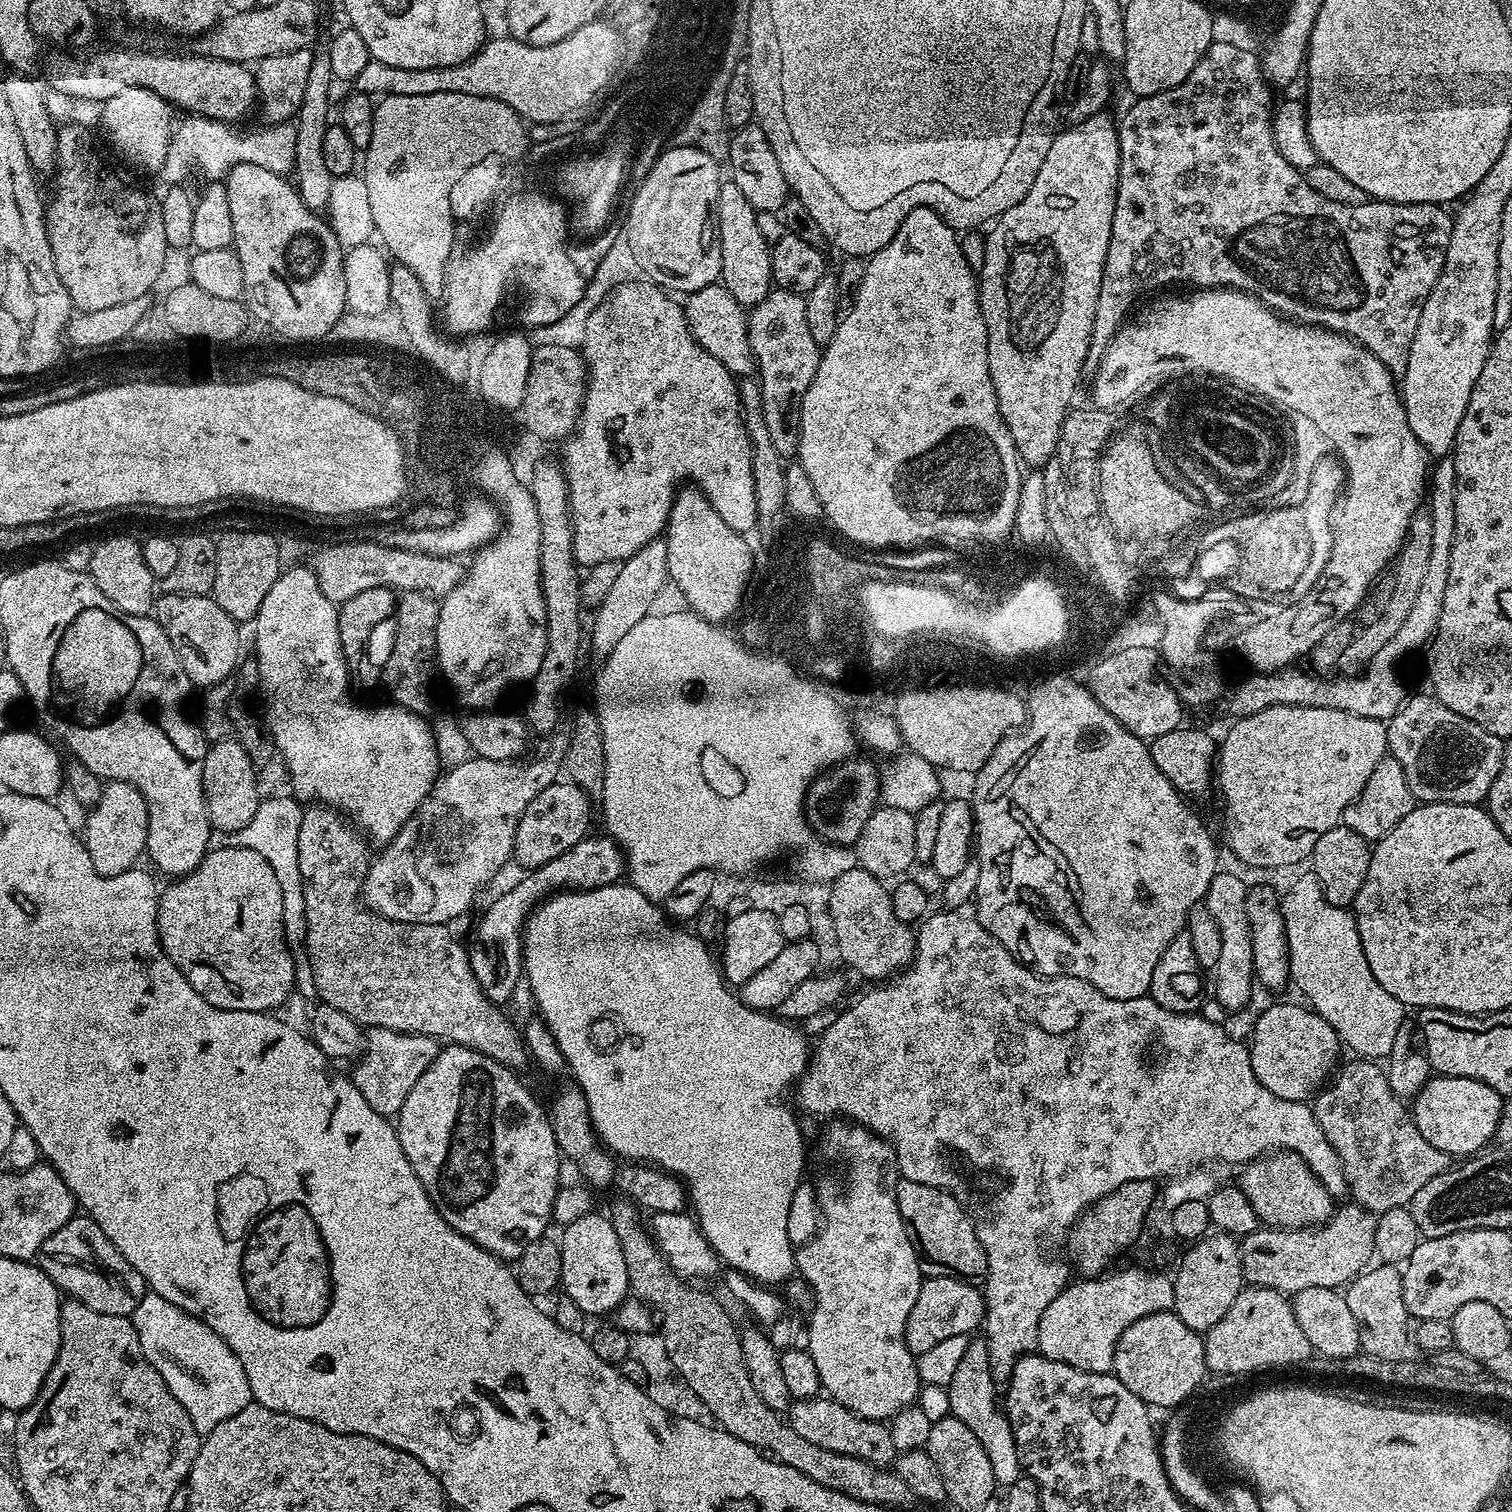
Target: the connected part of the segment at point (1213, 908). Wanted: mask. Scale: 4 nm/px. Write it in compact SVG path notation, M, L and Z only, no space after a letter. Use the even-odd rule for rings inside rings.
M1218 870L1211 879L1204 903L1221 931L1221 953L1212 972L1214 975L1213 997L1227 1011L1232 1012L1246 1005L1251 996L1252 988L1256 986L1255 968L1253 966L1253 936L1250 930L1249 914L1246 911L1246 894L1248 885L1240 878Z

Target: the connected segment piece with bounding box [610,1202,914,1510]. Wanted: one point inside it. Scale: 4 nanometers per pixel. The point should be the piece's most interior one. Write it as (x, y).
(701, 1340)

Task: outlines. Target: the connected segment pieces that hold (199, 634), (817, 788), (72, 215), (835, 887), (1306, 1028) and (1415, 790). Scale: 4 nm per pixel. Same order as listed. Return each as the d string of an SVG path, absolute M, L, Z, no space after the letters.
M164 594L155 601L154 604L154 616L164 625L164 633L170 638L170 642L174 646L174 650L178 654L178 658L182 662L182 666L186 670L188 675L188 681L192 683L197 689L203 690L214 686L215 684L223 684L235 673L241 659L242 653L240 653L240 632L238 629L237 621L230 618L230 614L226 614L226 610L222 610L222 606L218 606L218 602L213 600L211 595L207 596L187 596L186 594Z
M849 758L843 764L835 765L812 781L808 789L806 808L809 813L820 812L824 808L825 841L841 846L855 845L858 834L862 834L862 826L866 826L866 818L878 807L882 800L882 776L868 760Z
M68 122L57 131L58 171L55 173L56 193L46 204L48 241L52 247L54 266L62 286L70 294L73 305L80 312L106 310L106 306L118 306L118 302L130 302L130 298L147 296L153 290L156 279L164 272L170 249L167 244L165 227L162 226L161 201L150 193L119 180L100 161L98 153L92 149L88 136L76 125Z
M853 866L831 881L828 912L836 934L840 956L856 972L872 982L895 977L913 963L916 955L916 932L898 919L892 909L889 885L866 869Z
M1286 1002L1268 1007L1255 1022L1249 1045L1251 1068L1258 1082L1278 1098L1300 1103L1319 1093L1330 1072L1335 1071L1342 1049L1333 1027L1311 1008L1302 1006Z
M1409 695L1401 708L1393 714L1392 719L1387 721L1388 752L1391 759L1402 766L1406 774L1406 782L1417 801L1483 805L1487 801L1488 791L1494 778L1498 778L1500 773L1500 767L1504 761L1505 741L1501 737L1490 734L1490 730L1454 714L1454 710L1450 710L1450 706L1437 700L1435 695L1427 695Z

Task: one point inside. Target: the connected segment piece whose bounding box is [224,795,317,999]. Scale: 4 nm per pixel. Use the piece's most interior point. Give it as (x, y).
(273, 832)

